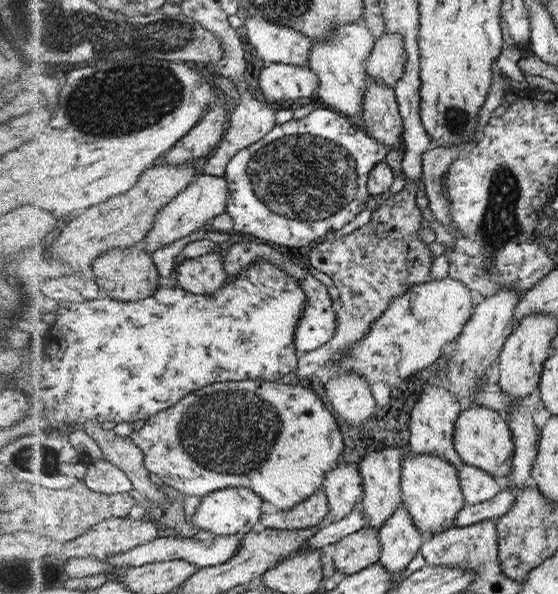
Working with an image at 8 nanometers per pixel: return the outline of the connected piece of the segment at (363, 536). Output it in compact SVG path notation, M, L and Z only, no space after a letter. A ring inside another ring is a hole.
M364 526L342 537L331 548L337 578L354 575L376 564L380 560L380 551L378 528Z

